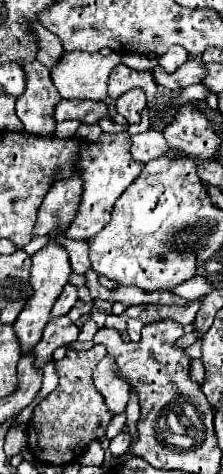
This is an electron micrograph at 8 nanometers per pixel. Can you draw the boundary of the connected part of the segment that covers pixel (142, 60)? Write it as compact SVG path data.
M123 54L121 62L135 70L153 70L159 65L156 57L147 57L139 54Z

